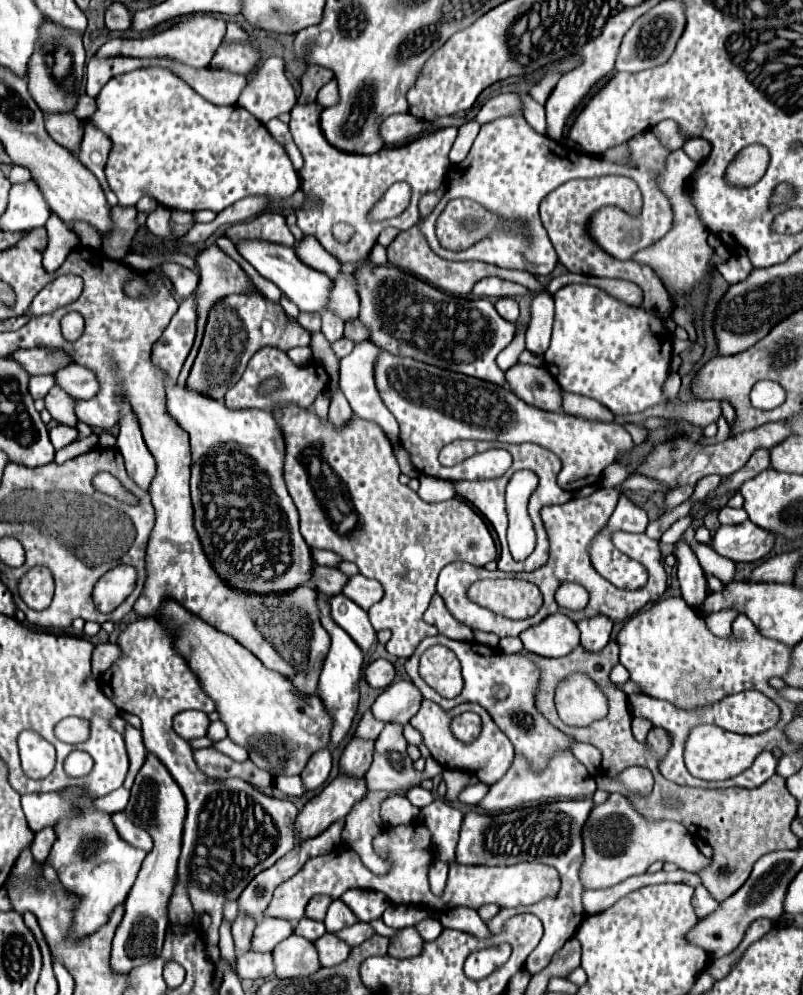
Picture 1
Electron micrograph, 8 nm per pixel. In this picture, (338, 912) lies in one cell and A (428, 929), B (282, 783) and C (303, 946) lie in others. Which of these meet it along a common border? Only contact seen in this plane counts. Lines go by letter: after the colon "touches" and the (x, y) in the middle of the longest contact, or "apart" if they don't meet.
A: apart
B: apart
C: apart

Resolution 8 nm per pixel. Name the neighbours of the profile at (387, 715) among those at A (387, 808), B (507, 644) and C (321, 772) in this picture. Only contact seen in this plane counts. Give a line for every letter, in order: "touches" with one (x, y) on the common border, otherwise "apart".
A: apart
B: apart
C: apart

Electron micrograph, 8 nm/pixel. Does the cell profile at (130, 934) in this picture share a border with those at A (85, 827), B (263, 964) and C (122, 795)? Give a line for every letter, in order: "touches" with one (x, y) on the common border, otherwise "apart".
A: touches (135, 878)
B: apart
C: touches (128, 800)

